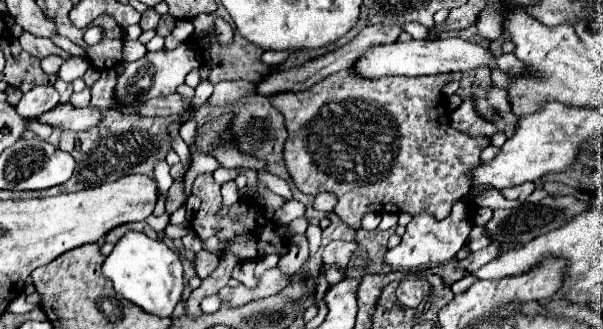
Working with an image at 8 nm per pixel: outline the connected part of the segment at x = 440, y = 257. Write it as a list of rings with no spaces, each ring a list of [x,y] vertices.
[[[458,201],[452,207],[452,213],[438,221],[434,219],[430,213],[420,213],[416,217],[412,217],[412,221],[406,227],[406,233],[402,237],[402,243],[394,249],[388,249],[384,263],[390,267],[404,267],[404,269],[418,269],[418,267],[426,267],[428,263],[444,263],[444,261],[452,261],[454,255],[464,247],[468,233],[472,231],[472,209],[466,207],[462,201]]]

